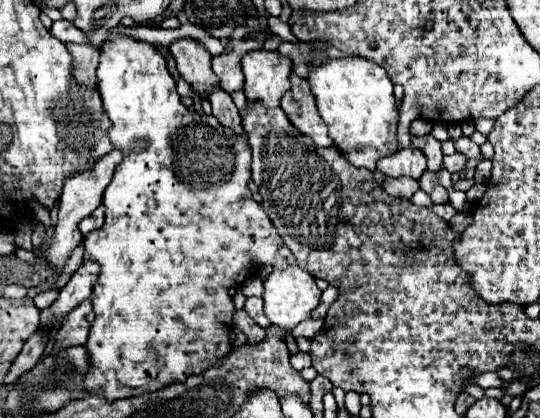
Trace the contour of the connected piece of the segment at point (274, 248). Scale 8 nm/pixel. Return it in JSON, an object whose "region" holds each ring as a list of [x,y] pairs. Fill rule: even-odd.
{"region":[[[112,34],[100,48],[100,66],[98,66],[98,92],[104,102],[104,110],[108,112],[112,120],[112,128],[108,130],[108,136],[112,144],[120,150],[128,150],[134,140],[144,140],[148,148],[140,154],[128,152],[128,156],[122,160],[118,170],[114,172],[112,184],[104,192],[104,206],[106,206],[106,222],[100,230],[94,230],[84,236],[84,262],[92,260],[100,266],[100,276],[92,288],[92,310],[96,314],[96,320],[92,322],[86,352],[92,360],[92,372],[84,378],[84,386],[88,388],[88,394],[100,394],[106,400],[120,400],[128,396],[142,396],[144,392],[156,392],[168,384],[184,382],[192,374],[200,374],[208,370],[212,364],[216,364],[218,358],[232,352],[232,342],[228,340],[232,330],[232,296],[228,294],[230,288],[238,288],[238,282],[244,282],[252,276],[256,267],[266,265],[276,268],[288,268],[290,264],[296,264],[292,252],[284,246],[282,238],[278,236],[274,224],[270,222],[268,214],[262,210],[258,202],[252,200],[252,192],[248,188],[250,182],[250,146],[246,136],[236,136],[230,128],[224,128],[214,116],[200,116],[190,112],[176,92],[176,82],[170,76],[166,68],[166,60],[158,50],[142,40],[136,40],[132,36]]]}

